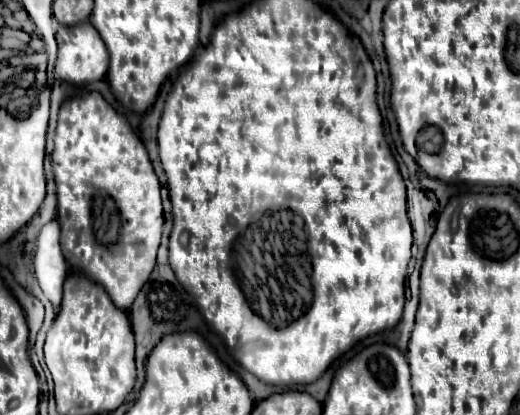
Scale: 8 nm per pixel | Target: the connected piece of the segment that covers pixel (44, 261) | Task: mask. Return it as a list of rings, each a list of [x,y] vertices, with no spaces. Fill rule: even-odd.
[[[51,219],[41,227],[41,233],[37,237],[37,251],[35,251],[35,277],[39,281],[39,287],[43,289],[43,295],[51,301],[55,309],[61,305],[61,293],[63,293],[63,281],[67,275],[67,263],[61,253],[59,245],[59,223],[57,219]]]

